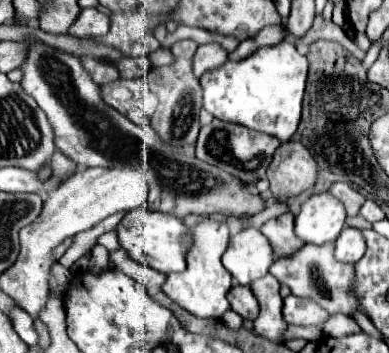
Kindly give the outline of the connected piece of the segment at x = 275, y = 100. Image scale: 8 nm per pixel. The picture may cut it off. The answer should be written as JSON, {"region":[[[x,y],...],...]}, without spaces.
{"region":[[[291,41],[257,49],[241,61],[225,61],[219,69],[201,75],[203,107],[221,121],[239,123],[255,131],[289,141],[301,119],[301,101],[307,81],[307,57],[299,55]]]}

